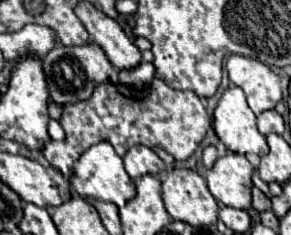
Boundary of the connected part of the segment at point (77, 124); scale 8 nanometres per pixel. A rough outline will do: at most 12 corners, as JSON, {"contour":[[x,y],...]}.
{"contour":[[155,78],[135,92],[99,84],[63,108],[45,160],[71,176],[109,142],[193,156],[211,128],[203,100]]}

